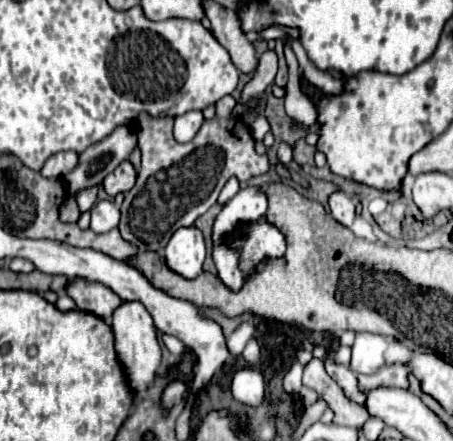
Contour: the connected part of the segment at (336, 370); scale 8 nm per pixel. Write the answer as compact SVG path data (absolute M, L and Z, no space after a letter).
M332 351L328 353L324 365L326 365L326 373L344 389L344 393L346 393L352 401L364 405L364 395L360 395L360 389L358 389L358 383L356 383L356 375L354 375L346 365L336 363Z

